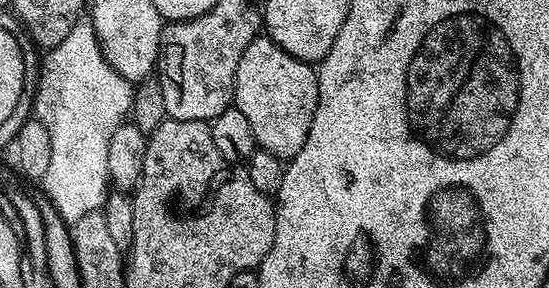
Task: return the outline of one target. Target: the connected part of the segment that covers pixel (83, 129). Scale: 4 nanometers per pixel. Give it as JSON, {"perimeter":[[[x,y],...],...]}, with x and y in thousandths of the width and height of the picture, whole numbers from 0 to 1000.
{"perimeter":[[[155,63],[133,94],[115,146],[107,146],[107,160],[87,170],[80,194],[75,267],[67,278],[64,389],[66,413],[75,417],[78,438],[86,438],[86,465],[93,465],[93,576],[86,576],[86,604],[78,618],[78,677],[93,688],[100,729],[107,729],[120,771],[131,771],[151,757],[151,743],[166,743],[191,719],[191,688],[202,663],[195,503],[202,493],[202,465],[209,465],[213,441],[230,427],[237,399],[244,295],[199,226],[168,80]]]}

